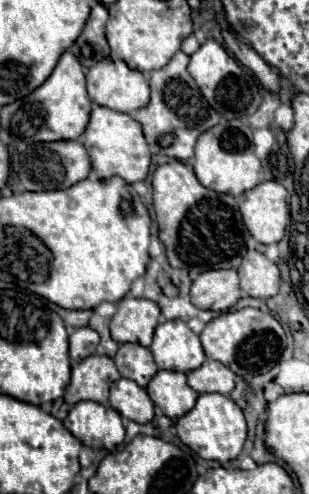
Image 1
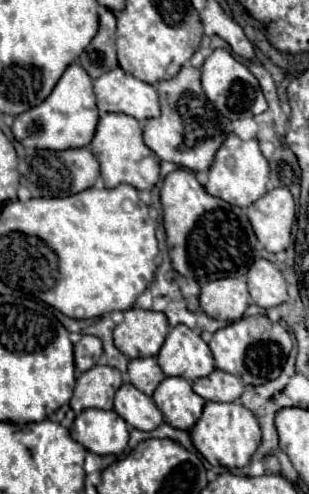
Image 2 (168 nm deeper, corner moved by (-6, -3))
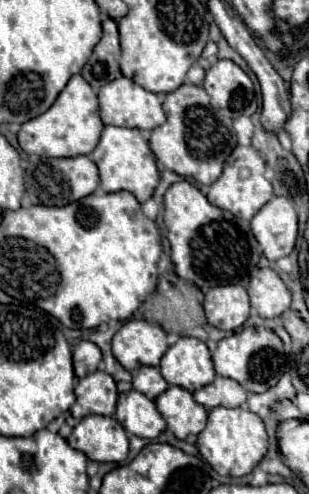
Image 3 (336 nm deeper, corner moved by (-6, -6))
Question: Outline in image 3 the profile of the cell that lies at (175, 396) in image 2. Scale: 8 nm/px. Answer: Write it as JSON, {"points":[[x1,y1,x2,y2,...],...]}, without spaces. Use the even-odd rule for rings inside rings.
{"points":[[168,387,158,399,156,407,166,419,168,429,178,437,198,435,206,427,206,409,192,399,192,393,182,387]]}

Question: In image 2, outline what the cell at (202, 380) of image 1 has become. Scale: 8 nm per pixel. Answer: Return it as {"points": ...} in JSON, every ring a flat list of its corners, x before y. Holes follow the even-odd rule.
{"points":[[214,370,212,374,198,378,192,384,194,392,198,396,202,396,204,400,214,400,214,402,234,402,242,396,244,392,244,382,242,378,222,372,222,370]]}

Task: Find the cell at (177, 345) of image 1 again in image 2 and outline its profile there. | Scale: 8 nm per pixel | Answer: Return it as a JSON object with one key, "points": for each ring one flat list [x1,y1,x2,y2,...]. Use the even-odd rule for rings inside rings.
{"points":[[178,324,170,330,156,358,166,376,196,380,214,370,214,356,208,344,196,330,184,324]]}

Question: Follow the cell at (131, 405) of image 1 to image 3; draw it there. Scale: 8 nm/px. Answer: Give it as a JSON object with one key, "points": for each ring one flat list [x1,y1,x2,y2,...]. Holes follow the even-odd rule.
{"points":[[134,389,118,395,116,419,128,433,142,439,156,439,166,429,154,401]]}

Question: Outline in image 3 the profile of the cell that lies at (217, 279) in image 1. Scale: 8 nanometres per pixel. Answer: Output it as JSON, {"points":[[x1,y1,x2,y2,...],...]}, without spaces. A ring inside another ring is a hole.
{"points":[[220,285,210,289,204,297,204,311,206,311,208,323,222,331,234,331,242,327,250,313,246,287]]}

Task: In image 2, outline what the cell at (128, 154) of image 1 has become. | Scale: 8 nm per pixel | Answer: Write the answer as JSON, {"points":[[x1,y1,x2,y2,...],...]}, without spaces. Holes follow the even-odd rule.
{"points":[[102,114,96,126,96,134,90,142,90,150,100,162,102,182,106,188,130,184,136,190,150,190,158,182,160,158,144,144,140,122,128,114]]}

